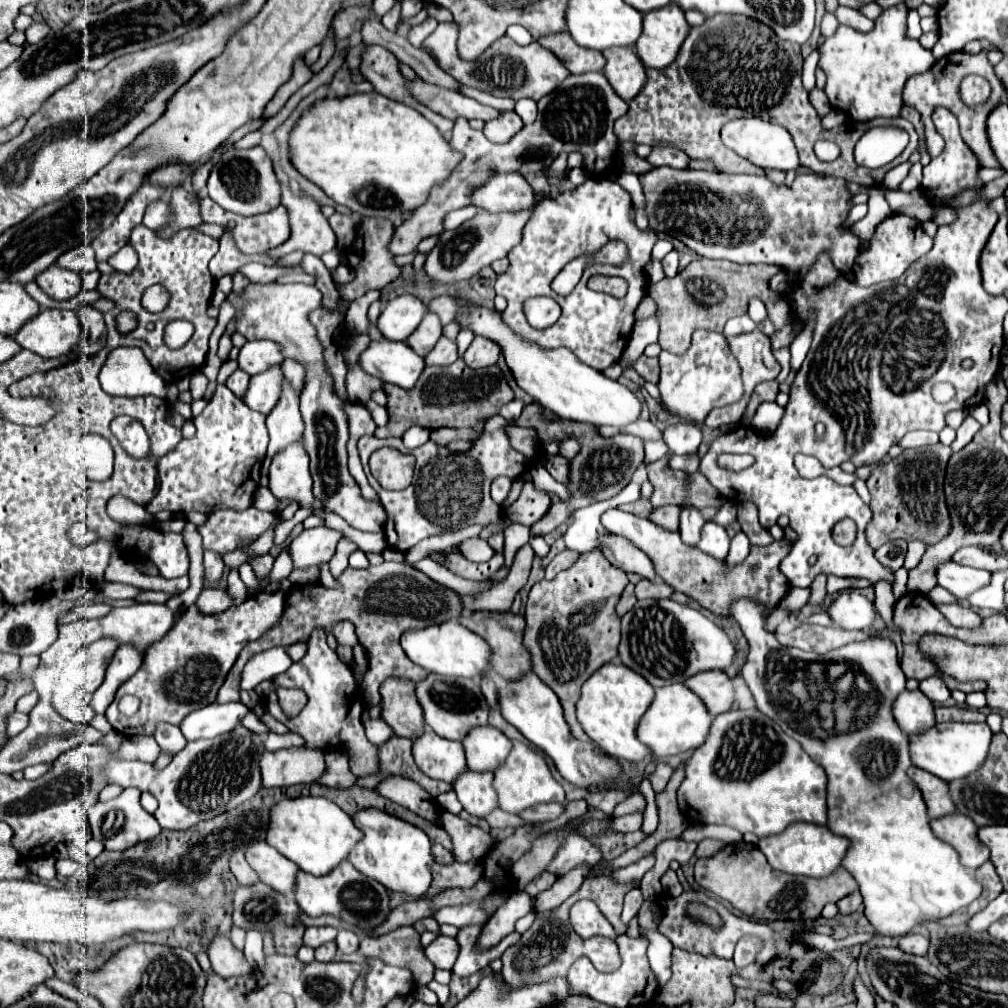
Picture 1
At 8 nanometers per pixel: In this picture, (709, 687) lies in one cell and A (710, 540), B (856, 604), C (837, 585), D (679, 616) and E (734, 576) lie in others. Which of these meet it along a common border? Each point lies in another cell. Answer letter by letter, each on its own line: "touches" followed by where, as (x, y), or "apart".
A: apart
B: apart
C: apart
D: touches (703, 672)
E: apart

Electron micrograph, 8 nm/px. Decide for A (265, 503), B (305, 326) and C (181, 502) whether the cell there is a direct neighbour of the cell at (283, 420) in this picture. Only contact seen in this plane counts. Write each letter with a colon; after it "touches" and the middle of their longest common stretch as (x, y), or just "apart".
A: apart
B: touches (301, 414)
C: touches (268, 435)

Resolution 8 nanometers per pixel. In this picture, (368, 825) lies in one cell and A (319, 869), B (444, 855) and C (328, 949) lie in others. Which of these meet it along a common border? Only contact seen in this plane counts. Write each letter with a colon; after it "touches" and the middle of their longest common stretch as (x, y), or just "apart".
A: touches (359, 840)
B: touches (432, 853)
C: apart

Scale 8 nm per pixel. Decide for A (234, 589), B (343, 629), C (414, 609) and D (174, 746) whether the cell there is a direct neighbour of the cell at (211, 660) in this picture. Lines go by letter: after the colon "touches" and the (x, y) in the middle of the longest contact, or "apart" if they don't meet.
A: touches (243, 602)
B: apart
C: touches (248, 643)
D: touches (163, 721)

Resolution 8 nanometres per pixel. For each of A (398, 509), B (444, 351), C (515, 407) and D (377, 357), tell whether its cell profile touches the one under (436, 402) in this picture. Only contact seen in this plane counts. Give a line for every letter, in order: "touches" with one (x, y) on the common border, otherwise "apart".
A: touches (387, 437)
B: touches (443, 365)
C: touches (503, 404)
D: touches (404, 387)

